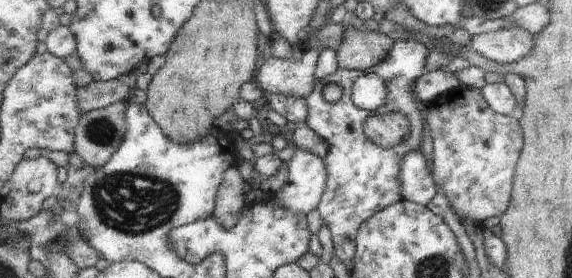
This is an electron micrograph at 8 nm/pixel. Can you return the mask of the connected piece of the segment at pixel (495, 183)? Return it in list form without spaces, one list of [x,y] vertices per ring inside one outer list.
[[[463,85],[426,105],[426,121],[431,129],[434,144],[434,180],[440,187],[439,191],[445,194],[453,213],[459,217],[461,223],[468,221],[478,226],[483,226],[487,218],[503,216],[512,201],[515,169],[519,163],[519,155],[524,149],[521,123],[513,116],[505,116],[494,111],[481,90],[469,89]]]

